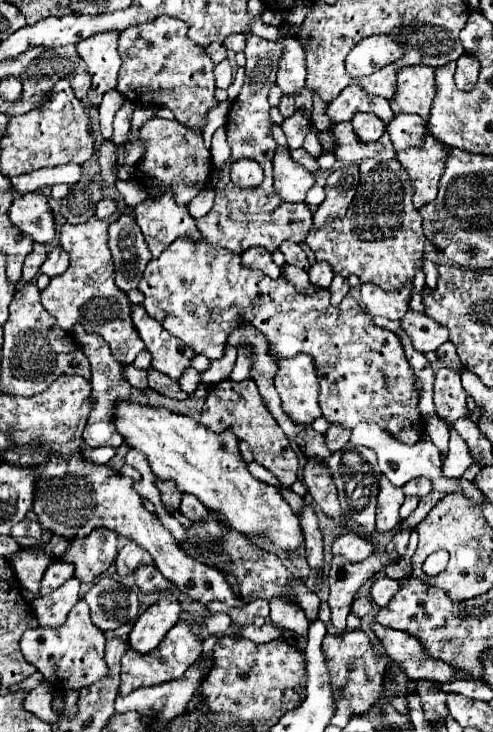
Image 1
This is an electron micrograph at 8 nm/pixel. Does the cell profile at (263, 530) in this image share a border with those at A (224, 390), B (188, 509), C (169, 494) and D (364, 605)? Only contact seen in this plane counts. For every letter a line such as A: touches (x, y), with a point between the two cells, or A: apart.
A: touches (219, 432)
B: touches (198, 499)
C: touches (172, 481)
D: apart

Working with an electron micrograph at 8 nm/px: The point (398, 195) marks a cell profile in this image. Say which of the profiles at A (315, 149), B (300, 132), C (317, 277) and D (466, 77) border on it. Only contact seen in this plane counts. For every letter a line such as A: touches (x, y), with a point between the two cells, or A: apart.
A: apart
B: apart
C: touches (329, 264)
D: apart

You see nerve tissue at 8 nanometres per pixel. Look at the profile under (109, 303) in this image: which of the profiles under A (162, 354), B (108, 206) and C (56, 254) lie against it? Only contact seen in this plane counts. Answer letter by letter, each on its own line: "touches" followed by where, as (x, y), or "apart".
A: touches (135, 327)
B: touches (107, 217)
C: touches (69, 261)

